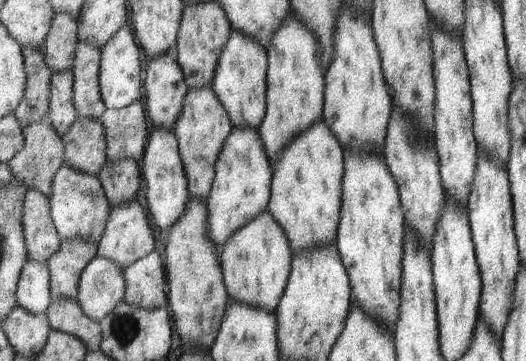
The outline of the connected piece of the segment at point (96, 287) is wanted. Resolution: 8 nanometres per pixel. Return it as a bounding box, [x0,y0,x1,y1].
[78,255,127,323]

